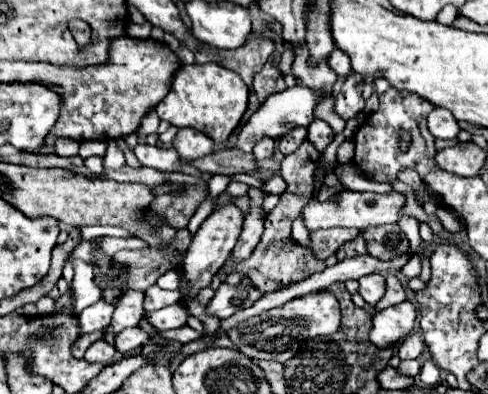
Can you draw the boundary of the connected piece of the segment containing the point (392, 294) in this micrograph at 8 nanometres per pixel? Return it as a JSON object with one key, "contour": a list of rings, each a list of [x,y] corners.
{"contour":[[[390,275],[388,279],[386,279],[386,295],[380,299],[380,303],[376,303],[376,311],[382,311],[382,309],[386,309],[386,307],[390,307],[390,305],[396,305],[396,303],[402,303],[402,301],[406,301],[406,293],[404,293],[404,287],[402,287],[402,283],[398,281],[398,277],[394,277],[394,275]]]}

